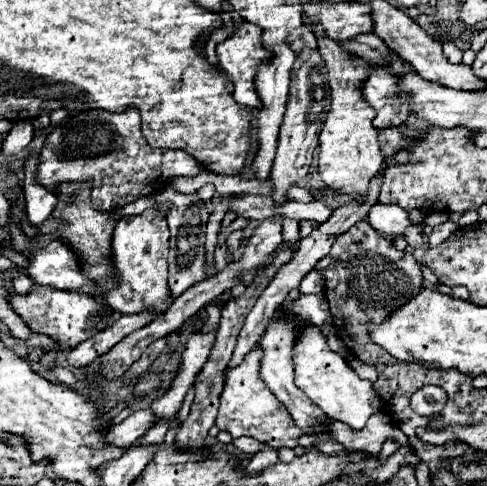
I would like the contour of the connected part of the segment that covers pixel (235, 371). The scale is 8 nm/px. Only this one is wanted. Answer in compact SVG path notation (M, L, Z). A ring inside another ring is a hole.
M256 344L256 348L252 348L252 352L242 360L242 364L238 364L236 368L228 368L224 392L220 396L216 426L224 432L230 432L232 438L250 436L276 450L288 446L300 456L306 452L296 444L296 440L302 436L302 430L294 424L292 416L288 416L288 410L276 400L276 396L270 392L264 380L260 380L260 356L262 356L260 344Z

